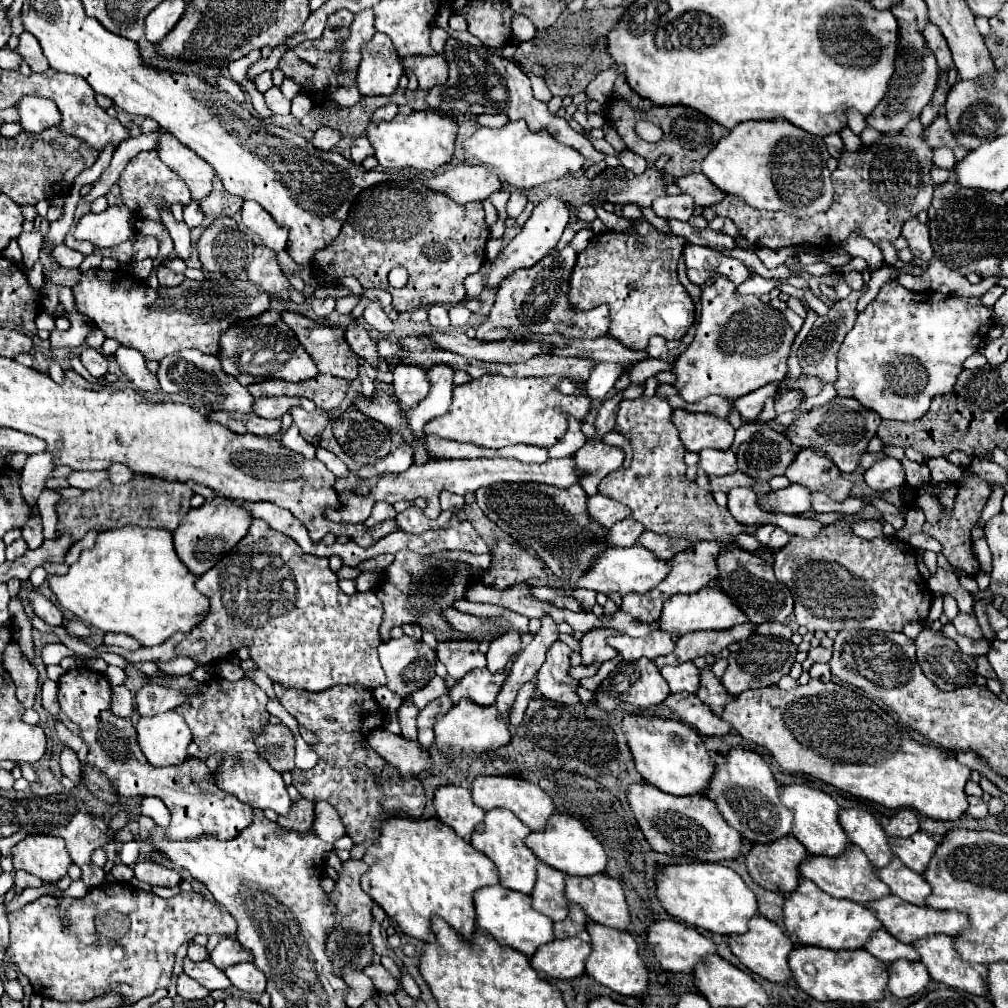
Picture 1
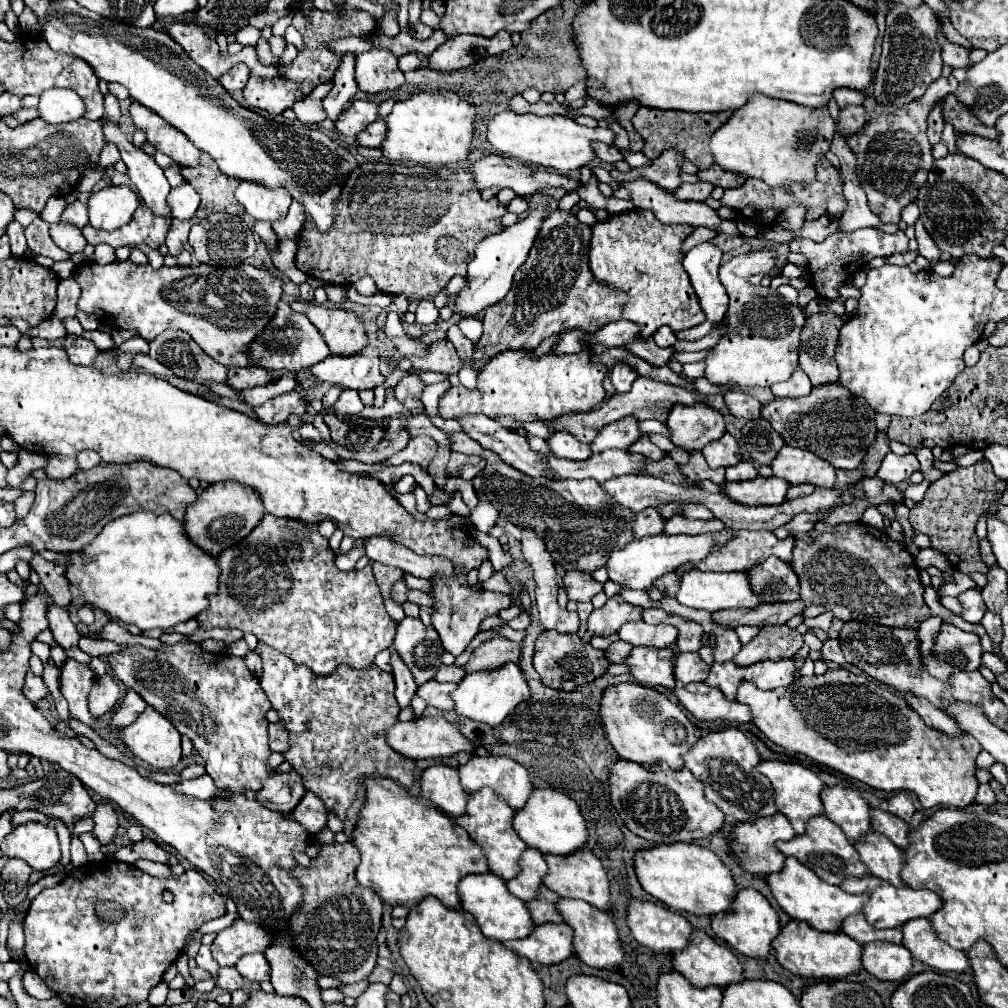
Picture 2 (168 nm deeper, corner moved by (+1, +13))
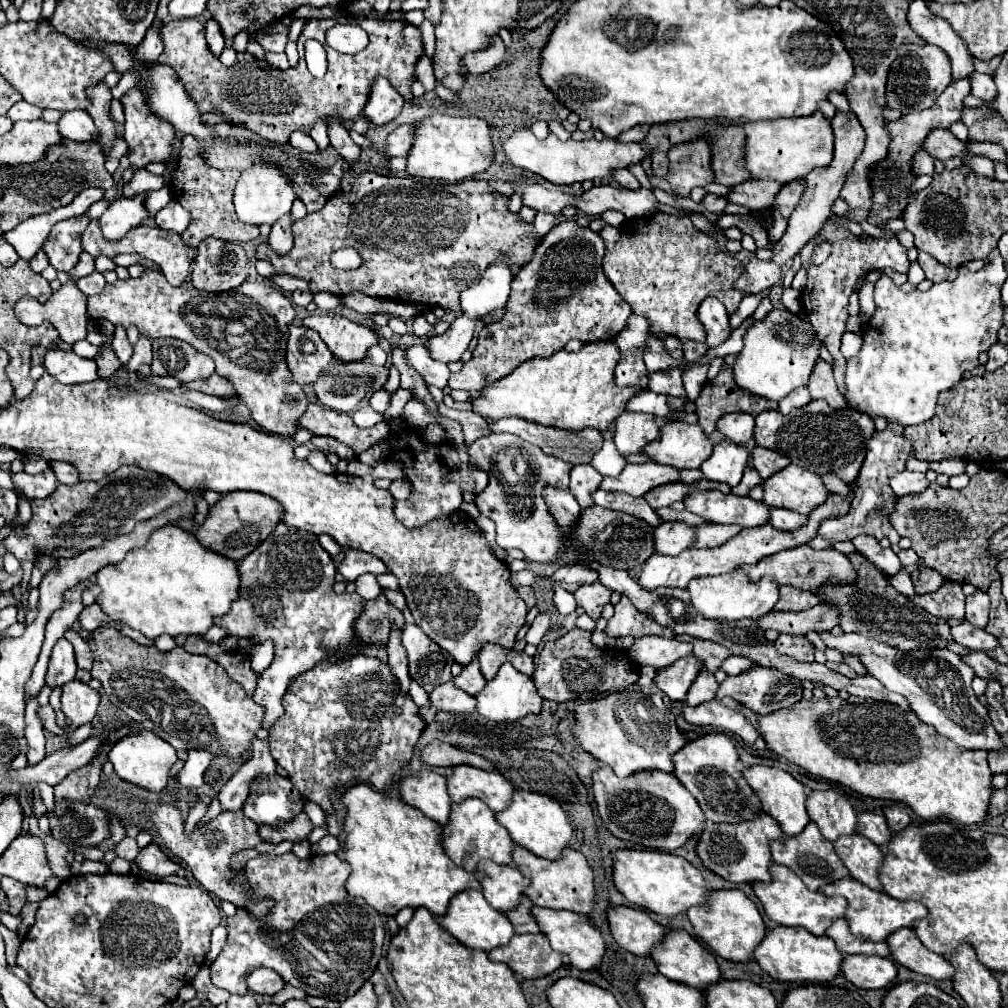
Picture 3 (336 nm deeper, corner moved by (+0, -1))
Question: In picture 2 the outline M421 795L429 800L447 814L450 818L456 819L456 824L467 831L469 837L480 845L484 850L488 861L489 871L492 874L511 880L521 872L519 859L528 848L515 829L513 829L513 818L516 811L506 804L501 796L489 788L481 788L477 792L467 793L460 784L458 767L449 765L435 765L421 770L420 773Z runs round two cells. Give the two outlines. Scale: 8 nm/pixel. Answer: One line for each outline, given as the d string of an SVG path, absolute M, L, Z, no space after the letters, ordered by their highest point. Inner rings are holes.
M435 765L421 770L421 795L447 814L456 819L465 814L470 793L460 784L458 767Z
M485 787L470 793L465 814L456 818L456 824L459 824L461 829L466 830L469 837L484 850L489 871L505 879L505 881L520 874L519 859L528 848L528 844L523 842L513 829L515 813L516 811L509 804L506 804L505 800L498 796L493 789Z

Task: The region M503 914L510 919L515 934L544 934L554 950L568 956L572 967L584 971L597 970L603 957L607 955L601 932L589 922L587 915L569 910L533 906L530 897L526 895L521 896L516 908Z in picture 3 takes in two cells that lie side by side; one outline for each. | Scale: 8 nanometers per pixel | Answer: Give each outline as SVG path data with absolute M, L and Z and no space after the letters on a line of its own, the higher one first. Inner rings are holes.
M523 895L521 896L516 908L503 912L503 914L510 919L515 934L540 933L538 924L535 922L535 919L531 914L531 909L533 909L533 903L530 900L530 897Z
M533 906L531 914L538 924L540 933L548 938L550 945L557 952L568 956L570 965L580 970L597 970L605 957L605 942L601 932L589 922L587 915L577 914L569 910L552 909Z

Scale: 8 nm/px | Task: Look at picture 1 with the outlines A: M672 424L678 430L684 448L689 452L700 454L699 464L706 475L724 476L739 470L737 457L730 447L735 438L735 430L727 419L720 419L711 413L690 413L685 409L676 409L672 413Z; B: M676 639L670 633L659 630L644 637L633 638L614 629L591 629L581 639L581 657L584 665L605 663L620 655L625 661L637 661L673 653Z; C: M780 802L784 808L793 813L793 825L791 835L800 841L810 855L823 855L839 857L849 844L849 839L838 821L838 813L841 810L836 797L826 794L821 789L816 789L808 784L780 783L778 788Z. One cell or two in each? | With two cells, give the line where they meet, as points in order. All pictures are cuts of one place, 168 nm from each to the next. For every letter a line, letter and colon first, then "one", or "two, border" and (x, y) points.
A: two, border (730, 449), (722, 450), (707, 447), (699, 453)
B: two, border (619, 633), (611, 636), (606, 641), (619, 654)
C: one

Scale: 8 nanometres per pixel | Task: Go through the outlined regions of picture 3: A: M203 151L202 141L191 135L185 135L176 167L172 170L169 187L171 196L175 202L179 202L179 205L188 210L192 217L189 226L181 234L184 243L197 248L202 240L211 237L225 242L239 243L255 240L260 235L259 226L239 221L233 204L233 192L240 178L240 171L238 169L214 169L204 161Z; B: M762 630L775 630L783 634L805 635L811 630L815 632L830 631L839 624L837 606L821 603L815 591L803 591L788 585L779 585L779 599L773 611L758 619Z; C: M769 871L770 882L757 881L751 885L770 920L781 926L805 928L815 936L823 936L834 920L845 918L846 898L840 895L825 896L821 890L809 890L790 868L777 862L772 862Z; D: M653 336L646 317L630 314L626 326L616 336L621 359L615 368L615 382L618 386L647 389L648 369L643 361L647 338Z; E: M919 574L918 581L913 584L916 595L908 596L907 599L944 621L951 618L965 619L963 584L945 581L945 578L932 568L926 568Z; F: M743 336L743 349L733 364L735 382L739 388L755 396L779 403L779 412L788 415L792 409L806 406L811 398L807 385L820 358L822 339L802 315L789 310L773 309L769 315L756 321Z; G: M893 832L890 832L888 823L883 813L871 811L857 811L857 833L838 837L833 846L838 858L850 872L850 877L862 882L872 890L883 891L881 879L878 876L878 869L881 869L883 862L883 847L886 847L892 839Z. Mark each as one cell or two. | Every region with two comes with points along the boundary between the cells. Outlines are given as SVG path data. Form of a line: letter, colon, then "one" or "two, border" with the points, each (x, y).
A: one
B: two, border (820, 603), (799, 611), (773, 611)
C: one
D: one
E: two, border (945, 581), (935, 591), (916, 595)
F: two, border (806, 387), (800, 386), (793, 389), (778, 402)
G: two, border (857, 834), (864, 835), (881, 848)

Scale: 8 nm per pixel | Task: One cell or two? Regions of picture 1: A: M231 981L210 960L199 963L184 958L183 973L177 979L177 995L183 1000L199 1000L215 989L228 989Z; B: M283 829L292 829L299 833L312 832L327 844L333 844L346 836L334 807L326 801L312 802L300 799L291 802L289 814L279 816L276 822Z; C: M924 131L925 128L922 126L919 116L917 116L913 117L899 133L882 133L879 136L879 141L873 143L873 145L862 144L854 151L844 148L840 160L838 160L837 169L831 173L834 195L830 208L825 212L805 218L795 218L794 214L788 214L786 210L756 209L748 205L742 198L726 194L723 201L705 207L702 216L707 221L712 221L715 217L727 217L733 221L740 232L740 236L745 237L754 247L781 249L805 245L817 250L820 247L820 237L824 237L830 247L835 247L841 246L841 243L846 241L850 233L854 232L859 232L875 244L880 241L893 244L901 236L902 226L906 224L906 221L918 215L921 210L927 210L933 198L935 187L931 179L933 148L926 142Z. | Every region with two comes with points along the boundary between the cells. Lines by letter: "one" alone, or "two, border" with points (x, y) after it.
A: two, border (183, 973), (185, 972), (191, 976), (209, 991)
B: two, border (314, 802), (313, 821), (310, 825), (311, 831)
C: one

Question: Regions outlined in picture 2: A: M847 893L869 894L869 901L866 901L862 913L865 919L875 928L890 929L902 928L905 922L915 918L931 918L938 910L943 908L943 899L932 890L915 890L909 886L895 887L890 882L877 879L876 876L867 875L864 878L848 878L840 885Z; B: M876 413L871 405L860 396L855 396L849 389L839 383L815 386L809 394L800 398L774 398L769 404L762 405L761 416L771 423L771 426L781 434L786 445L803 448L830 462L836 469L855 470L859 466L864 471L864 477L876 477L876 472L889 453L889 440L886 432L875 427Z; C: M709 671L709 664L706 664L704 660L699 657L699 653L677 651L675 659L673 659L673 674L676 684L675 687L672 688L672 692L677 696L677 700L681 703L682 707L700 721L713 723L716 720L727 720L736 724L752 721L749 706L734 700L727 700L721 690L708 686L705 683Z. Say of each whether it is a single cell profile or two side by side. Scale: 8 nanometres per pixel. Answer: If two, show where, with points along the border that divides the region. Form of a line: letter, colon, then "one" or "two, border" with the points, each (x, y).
A: one
B: two, border (878, 431), (875, 439), (868, 446), (860, 465)
C: two, border (676, 681), (679, 680), (682, 683), (704, 683)

